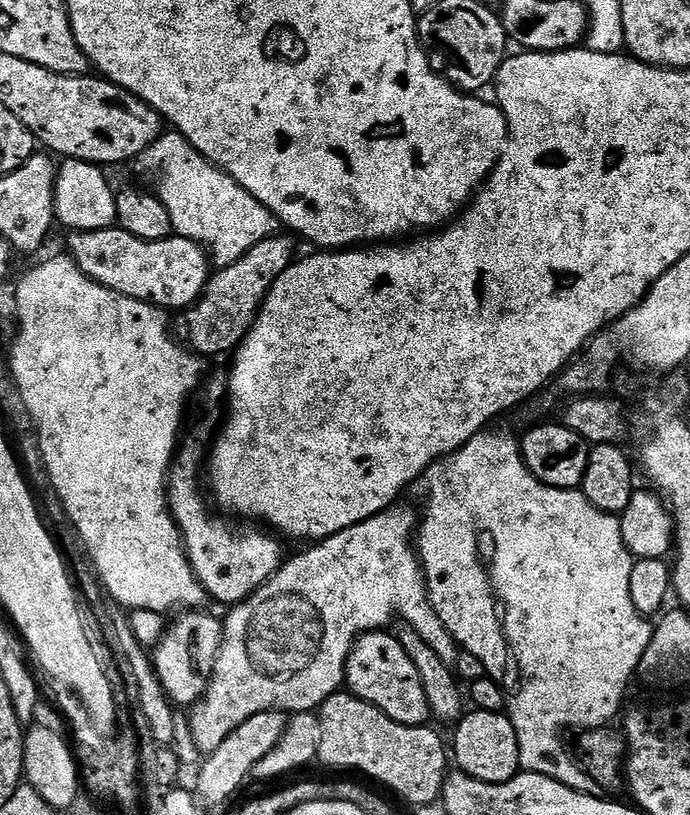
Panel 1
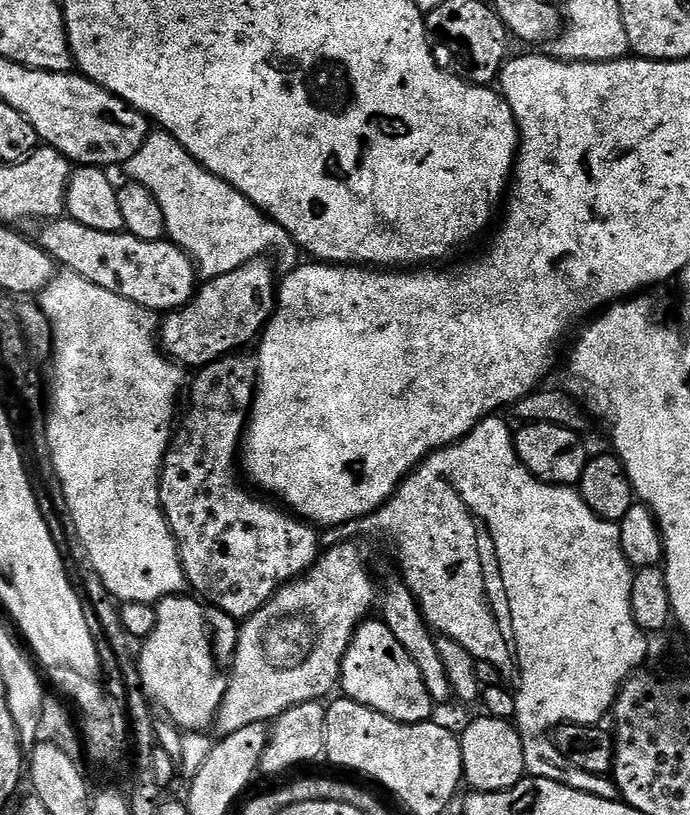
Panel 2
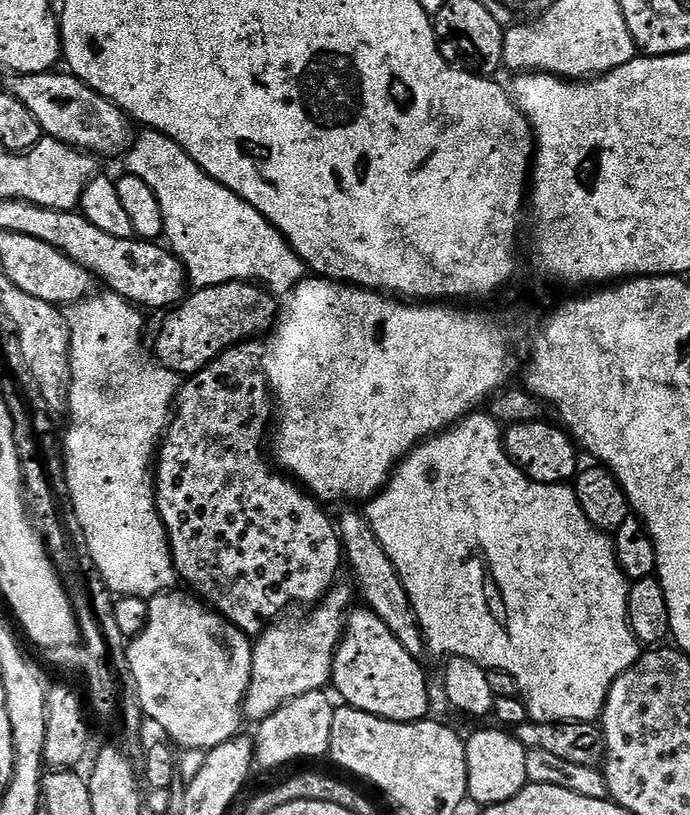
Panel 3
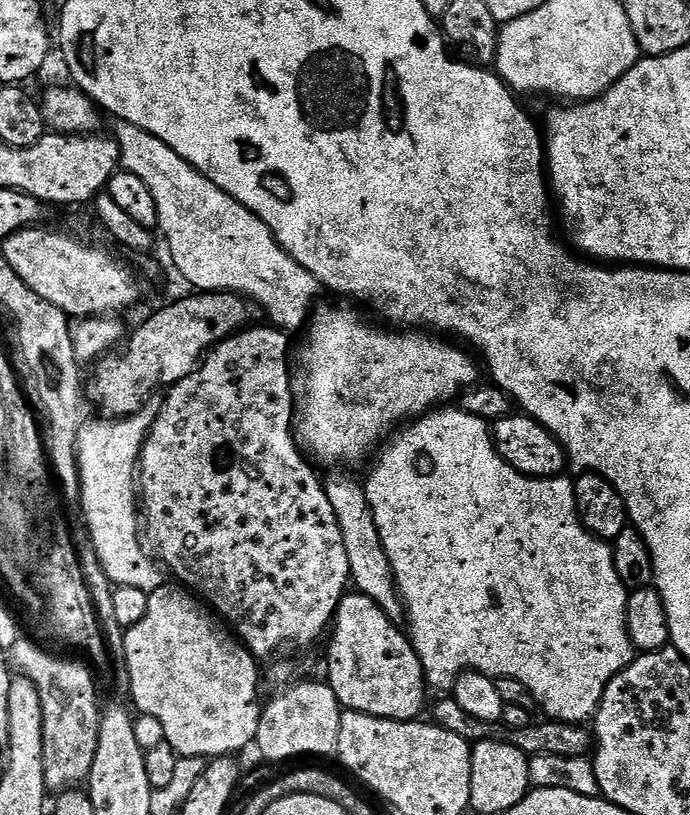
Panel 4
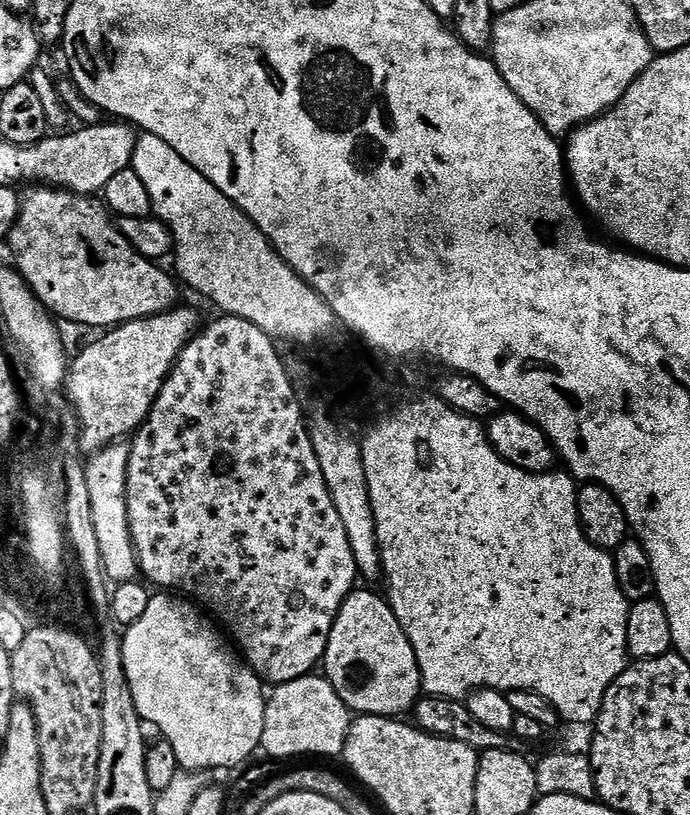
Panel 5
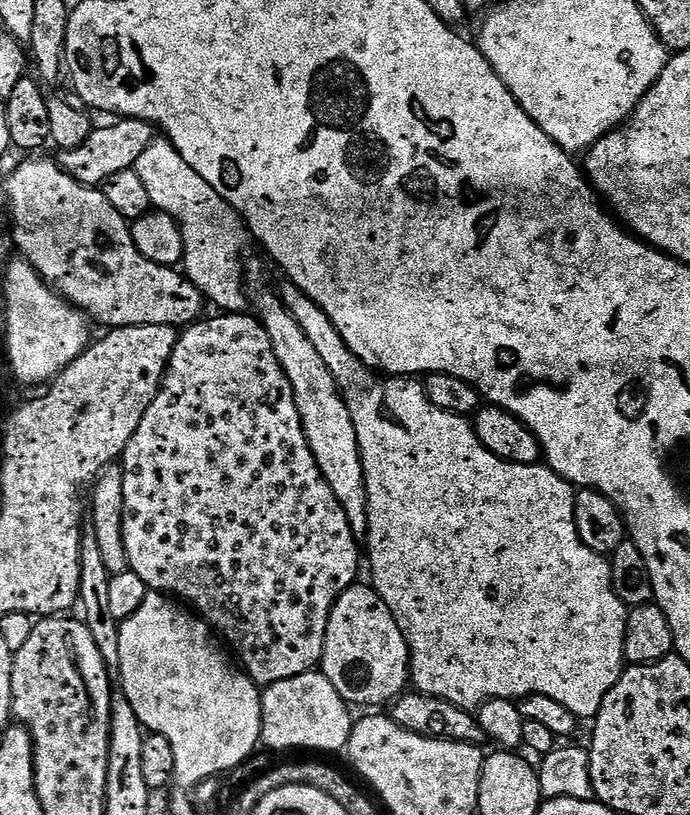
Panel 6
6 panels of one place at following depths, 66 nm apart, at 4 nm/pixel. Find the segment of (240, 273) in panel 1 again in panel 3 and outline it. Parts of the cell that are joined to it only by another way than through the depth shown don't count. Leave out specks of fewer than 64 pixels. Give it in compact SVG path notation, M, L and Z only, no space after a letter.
M235 280L209 288L196 288L193 293L165 315L169 316L156 336L155 359L173 372L201 372L227 348L260 338L276 320L277 297L256 282Z

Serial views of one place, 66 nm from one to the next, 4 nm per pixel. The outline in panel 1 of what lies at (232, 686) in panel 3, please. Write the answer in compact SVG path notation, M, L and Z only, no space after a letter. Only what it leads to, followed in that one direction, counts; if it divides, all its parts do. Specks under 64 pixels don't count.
M188 610L183 613L181 620L172 620L165 635L164 641L154 649L154 663L157 678L159 678L165 694L173 705L192 704L196 706L204 699L206 691L206 676L196 669L192 661L192 655L196 648L219 649L220 643L224 641L224 625L218 619L207 616L204 610Z

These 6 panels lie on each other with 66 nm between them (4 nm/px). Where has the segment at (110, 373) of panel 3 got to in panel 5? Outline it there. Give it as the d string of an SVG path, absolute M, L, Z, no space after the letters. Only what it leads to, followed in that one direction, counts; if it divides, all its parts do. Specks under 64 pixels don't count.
M124 442L109 444L107 448L101 448L91 457L87 465L86 481L90 488L90 506L93 507L93 522L95 533L98 536L98 546L101 552L101 562L104 574L109 581L123 582L134 580L138 576L138 557L136 547L132 544L132 531L128 525L128 453L129 445Z

